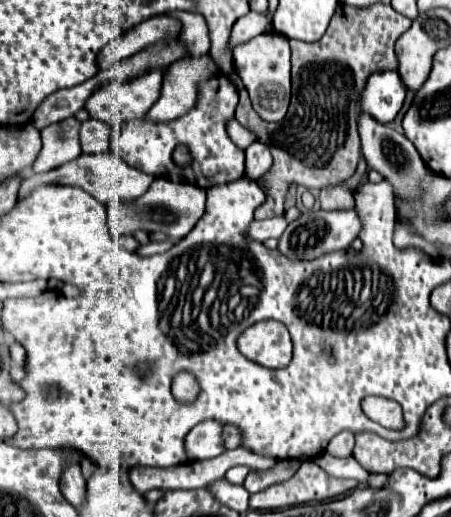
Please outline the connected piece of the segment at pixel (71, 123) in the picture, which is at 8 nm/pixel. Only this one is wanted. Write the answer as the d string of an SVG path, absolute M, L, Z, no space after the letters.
M68 117L64 121L52 123L42 131L42 151L34 161L34 173L56 169L82 155L80 149L80 121Z

